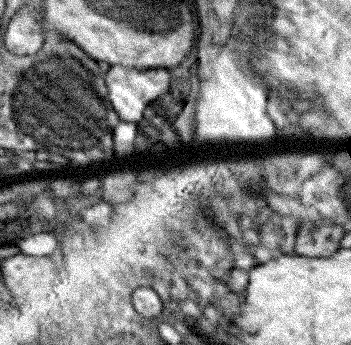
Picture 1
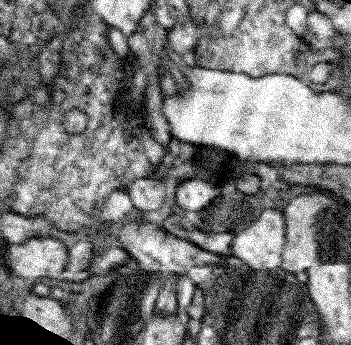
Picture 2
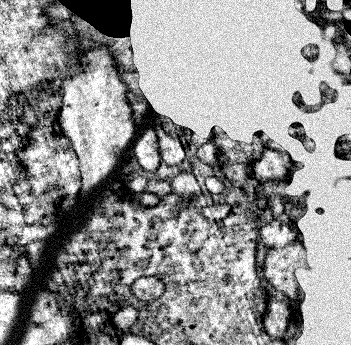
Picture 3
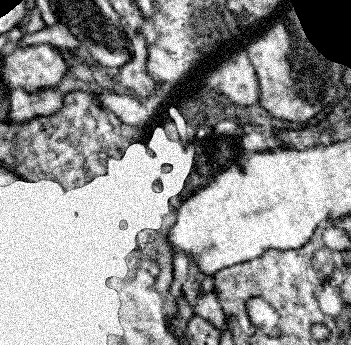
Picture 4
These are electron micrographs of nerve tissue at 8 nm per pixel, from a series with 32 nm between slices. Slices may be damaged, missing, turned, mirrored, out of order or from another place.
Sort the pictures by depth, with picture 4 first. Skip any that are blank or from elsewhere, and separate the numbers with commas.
4, 2, 1, 3

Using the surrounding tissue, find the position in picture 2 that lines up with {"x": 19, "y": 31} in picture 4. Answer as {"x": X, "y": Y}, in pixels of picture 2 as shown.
{"x": 61, "y": 296}

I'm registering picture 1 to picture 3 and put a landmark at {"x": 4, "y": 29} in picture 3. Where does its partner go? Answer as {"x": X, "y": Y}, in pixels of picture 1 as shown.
{"x": 310, "y": 33}

